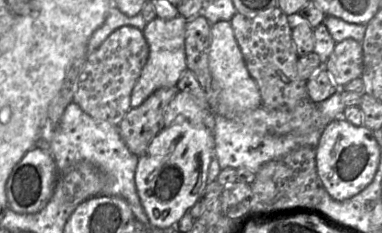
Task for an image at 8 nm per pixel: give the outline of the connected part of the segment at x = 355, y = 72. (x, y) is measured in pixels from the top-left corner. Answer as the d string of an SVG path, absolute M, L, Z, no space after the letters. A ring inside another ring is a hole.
M345 39L336 43L324 68L340 89L348 82L361 78L363 71L362 43L354 39Z

